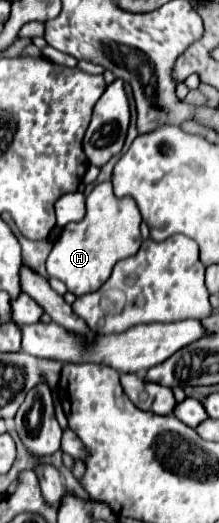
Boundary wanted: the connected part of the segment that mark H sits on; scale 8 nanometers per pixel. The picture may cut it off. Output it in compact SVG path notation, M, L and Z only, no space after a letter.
M101 182L87 196L87 212L79 222L71 222L63 228L59 240L47 258L47 274L65 282L67 290L75 296L83 296L101 288L111 276L117 260L133 256L141 246L141 214L131 198L115 198L111 182Z

